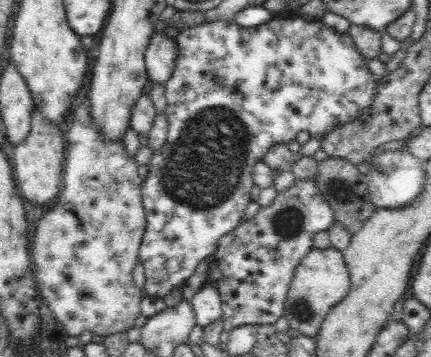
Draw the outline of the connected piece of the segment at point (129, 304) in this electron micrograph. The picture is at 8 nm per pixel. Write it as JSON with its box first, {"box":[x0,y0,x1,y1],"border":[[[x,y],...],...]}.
{"box":[30,100,146,336],"border":[[[89,100],[75,108],[67,123],[70,123],[70,129],[65,133],[62,191],[43,218],[34,223],[30,238],[31,263],[43,304],[64,325],[69,336],[78,336],[88,330],[107,336],[130,329],[141,315],[141,289],[135,285],[132,271],[139,262],[140,244],[146,228],[141,199],[143,180],[138,175],[137,160],[129,155],[122,139],[102,138],[98,124],[94,122]]]}

